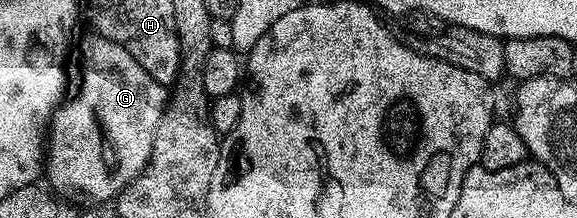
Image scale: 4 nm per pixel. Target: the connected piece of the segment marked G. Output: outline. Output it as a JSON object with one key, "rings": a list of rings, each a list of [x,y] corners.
{"rings":[[[95,34],[92,37],[91,45],[83,52],[83,77],[79,80],[75,97],[64,99],[51,118],[49,135],[45,140],[45,180],[47,176],[46,183],[56,193],[68,192],[71,196],[88,196],[91,200],[111,202],[150,163],[151,140],[168,104],[169,92],[164,84],[149,78],[145,66],[141,66],[129,50],[117,46],[117,42],[106,40],[104,36]]]}

